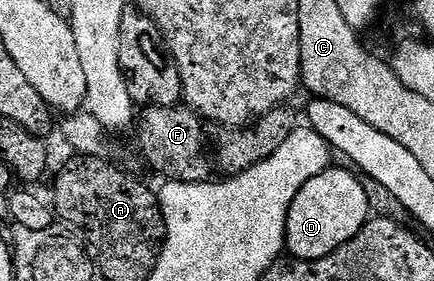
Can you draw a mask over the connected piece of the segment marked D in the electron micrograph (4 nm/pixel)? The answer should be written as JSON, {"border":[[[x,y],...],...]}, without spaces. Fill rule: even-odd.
{"border":[[[338,165],[322,171],[317,177],[305,181],[301,193],[293,197],[293,205],[287,210],[287,242],[285,251],[292,259],[320,259],[333,249],[341,249],[345,241],[357,237],[357,233],[372,214],[363,179],[354,170],[342,171]]]}

